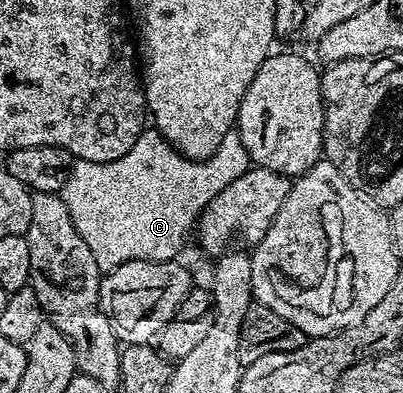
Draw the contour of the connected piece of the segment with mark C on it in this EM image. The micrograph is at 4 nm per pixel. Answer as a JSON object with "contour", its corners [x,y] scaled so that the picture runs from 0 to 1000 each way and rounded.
{"contour":[[[360,331],[340,351],[340,361],[330,361],[330,382],[320,382],[320,392],[310,392],[300,402],[290,402],[280,412],[211,412],[208,407],[186,407],[176,422],[176,438],[169,443],[166,466],[159,471],[151,496],[161,524],[171,534],[171,545],[181,555],[181,575],[191,575],[191,595],[201,595],[201,606],[211,606],[211,626],[221,626],[221,636],[231,636],[231,659],[241,664],[248,695],[263,697],[275,692],[290,677],[300,677],[323,662],[432,662],[447,646],[444,639],[464,621],[464,608],[476,608],[479,583],[491,573],[501,547],[529,514],[529,504],[538,504],[538,494],[548,494],[548,483],[558,483],[558,473],[568,473],[568,463],[581,463],[586,453],[598,453],[598,443],[608,443],[625,425],[618,392],[608,382],[608,361],[598,361],[591,333],[578,331],[568,341],[558,341],[558,351],[548,351],[548,372],[538,372],[538,382],[516,407],[496,407],[471,420],[474,430],[462,438],[454,430],[459,402],[449,389],[437,387],[422,366],[412,364],[402,346],[382,331]]]}

